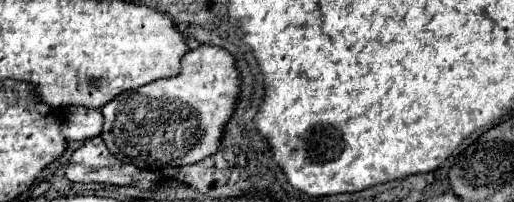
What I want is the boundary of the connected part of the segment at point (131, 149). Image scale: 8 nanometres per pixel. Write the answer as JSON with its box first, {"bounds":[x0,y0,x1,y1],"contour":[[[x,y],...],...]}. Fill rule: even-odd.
{"bounds":[101,45,239,171],"contour":[[[199,45],[197,49],[189,49],[183,55],[179,75],[151,81],[139,89],[133,89],[131,93],[125,91],[115,99],[111,99],[107,105],[103,105],[101,139],[117,159],[125,163],[133,163],[139,169],[155,171],[165,165],[171,165],[171,167],[191,165],[215,153],[223,131],[223,123],[233,113],[237,95],[239,95],[239,73],[235,69],[235,59],[231,57],[231,53],[227,53],[221,47]]]}

